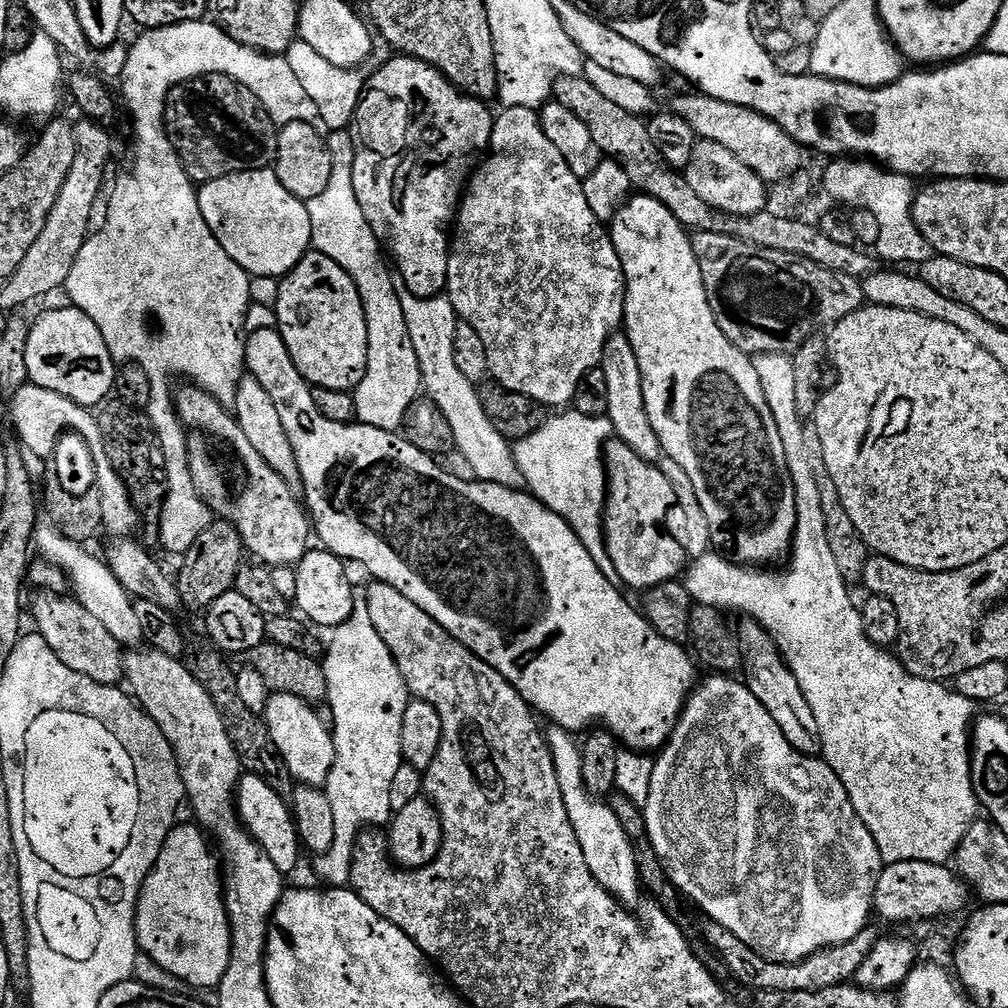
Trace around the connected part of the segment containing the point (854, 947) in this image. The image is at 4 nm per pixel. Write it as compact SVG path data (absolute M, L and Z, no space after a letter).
M711 922L705 923L705 925L704 932L702 928L702 936L704 934L705 938L708 939L709 946L716 951L715 955L730 968L730 974L741 986L745 989L753 988L753 993L756 994L762 992L821 992L827 988L836 988L840 984L855 981L858 966L862 966L862 962L870 954L870 950L874 950L878 939L878 933L874 930L875 927L869 926L863 928L854 938L850 938L850 942L842 942L818 950L796 964L783 964L782 962L770 962L766 958L762 958L762 954L758 954L753 948L746 946L746 942L742 942L742 938L730 934L730 930L726 930L722 925Z

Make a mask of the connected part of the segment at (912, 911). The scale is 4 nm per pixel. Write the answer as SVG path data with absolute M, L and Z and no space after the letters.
M894 862L880 871L872 903L875 915L892 924L932 922L935 916L952 916L968 904L968 884L948 864Z

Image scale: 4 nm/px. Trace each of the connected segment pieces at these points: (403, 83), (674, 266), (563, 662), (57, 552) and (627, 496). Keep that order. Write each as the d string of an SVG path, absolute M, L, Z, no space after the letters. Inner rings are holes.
M396 54L393 57L389 64L382 65L372 77L370 75L367 77L366 87L360 97L360 104L356 107L356 115L354 117L356 153L352 163L354 194L358 194L358 206L362 206L362 214L366 214L366 222L372 224L374 234L380 240L381 245L386 246L387 251L390 253L391 263L394 265L403 287L408 288L410 294L425 300L431 296L441 295L447 289L450 225L456 219L460 201L470 179L470 173L477 167L482 154L489 151L492 143L494 116L493 113L488 113L489 105L485 101L476 100L474 97L467 96L460 89L455 88L434 66L430 66L421 60L415 60L413 56Z
M636 194L616 211L616 217L610 222L610 235L624 271L626 335L630 346L634 346L634 354L638 358L638 370L642 374L644 409L650 418L650 426L654 426L654 434L658 434L663 455L676 463L676 467L684 471L686 478L690 478L692 495L697 508L704 516L704 524L708 527L712 539L711 547L741 566L768 566L771 565L768 564L771 560L783 561L792 551L792 539L796 533L794 482L788 469L786 450L782 450L782 437L778 434L778 425L774 423L774 414L770 414L770 406L766 406L766 394L762 394L762 382L758 382L758 370L753 357L738 346L734 346L734 342L730 342L730 338L722 334L710 310L710 302L706 298L702 282L702 270L698 270L698 258L694 258L689 229L680 224L678 218L674 218L674 214L670 214L666 206L662 206L662 202L643 194Z
M263 328L247 337L244 362L247 375L262 382L262 390L270 394L270 402L274 402L274 410L278 410L278 418L282 418L282 430L286 430L286 438L290 438L290 446L294 446L294 458L298 462L302 493L304 492L302 500L306 505L311 527L315 535L316 532L320 535L320 540L324 543L321 545L327 551L333 552L345 562L353 560L354 563L361 564L372 575L373 581L394 586L394 590L410 598L410 602L414 602L418 610L426 610L426 614L430 614L430 618L434 618L434 622L438 622L442 630L446 630L455 640L462 642L462 646L469 648L475 656L487 660L491 668L498 670L498 674L502 674L502 678L506 678L506 682L510 682L510 686L514 686L514 690L522 694L525 702L541 717L549 716L555 727L579 734L583 728L588 730L593 726L603 726L625 749L631 749L636 753L652 754L667 744L697 683L697 665L689 653L689 657L684 653L685 649L681 645L659 636L643 615L628 605L627 598L619 592L621 589L608 580L595 564L571 525L527 490L521 490L519 487L507 488L501 484L485 484L483 480L475 478L463 480L462 477L439 468L429 453L418 450L418 446L411 444L403 435L378 430L374 426L359 422L330 422L330 418L323 416L318 406L314 406L312 388L308 381L302 378L302 374L298 374L290 358L290 350L286 350L286 342L276 328Z
M44 522L37 527L34 537L34 548L41 552L43 559L56 568L61 568L70 577L70 588L73 588L75 599L79 600L102 626L125 649L136 650L144 644L142 626L138 614L134 614L134 600L128 595L127 590L114 578L114 574L108 569L107 563L99 555L96 556L85 545L66 538L51 523Z
M618 486L607 493L603 533L606 537L609 559L618 572L621 585L647 590L677 579L685 571L684 545L675 535L664 532L664 519L671 508L677 507L674 486L668 492L624 492Z

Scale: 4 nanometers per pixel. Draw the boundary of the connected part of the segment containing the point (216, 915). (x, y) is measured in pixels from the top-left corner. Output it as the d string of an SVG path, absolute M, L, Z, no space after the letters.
M180 822L173 827L140 888L140 897L136 900L136 943L139 951L150 954L162 970L170 970L170 974L182 978L193 990L219 989L232 957L226 888L222 883L221 861L204 829L195 823Z

